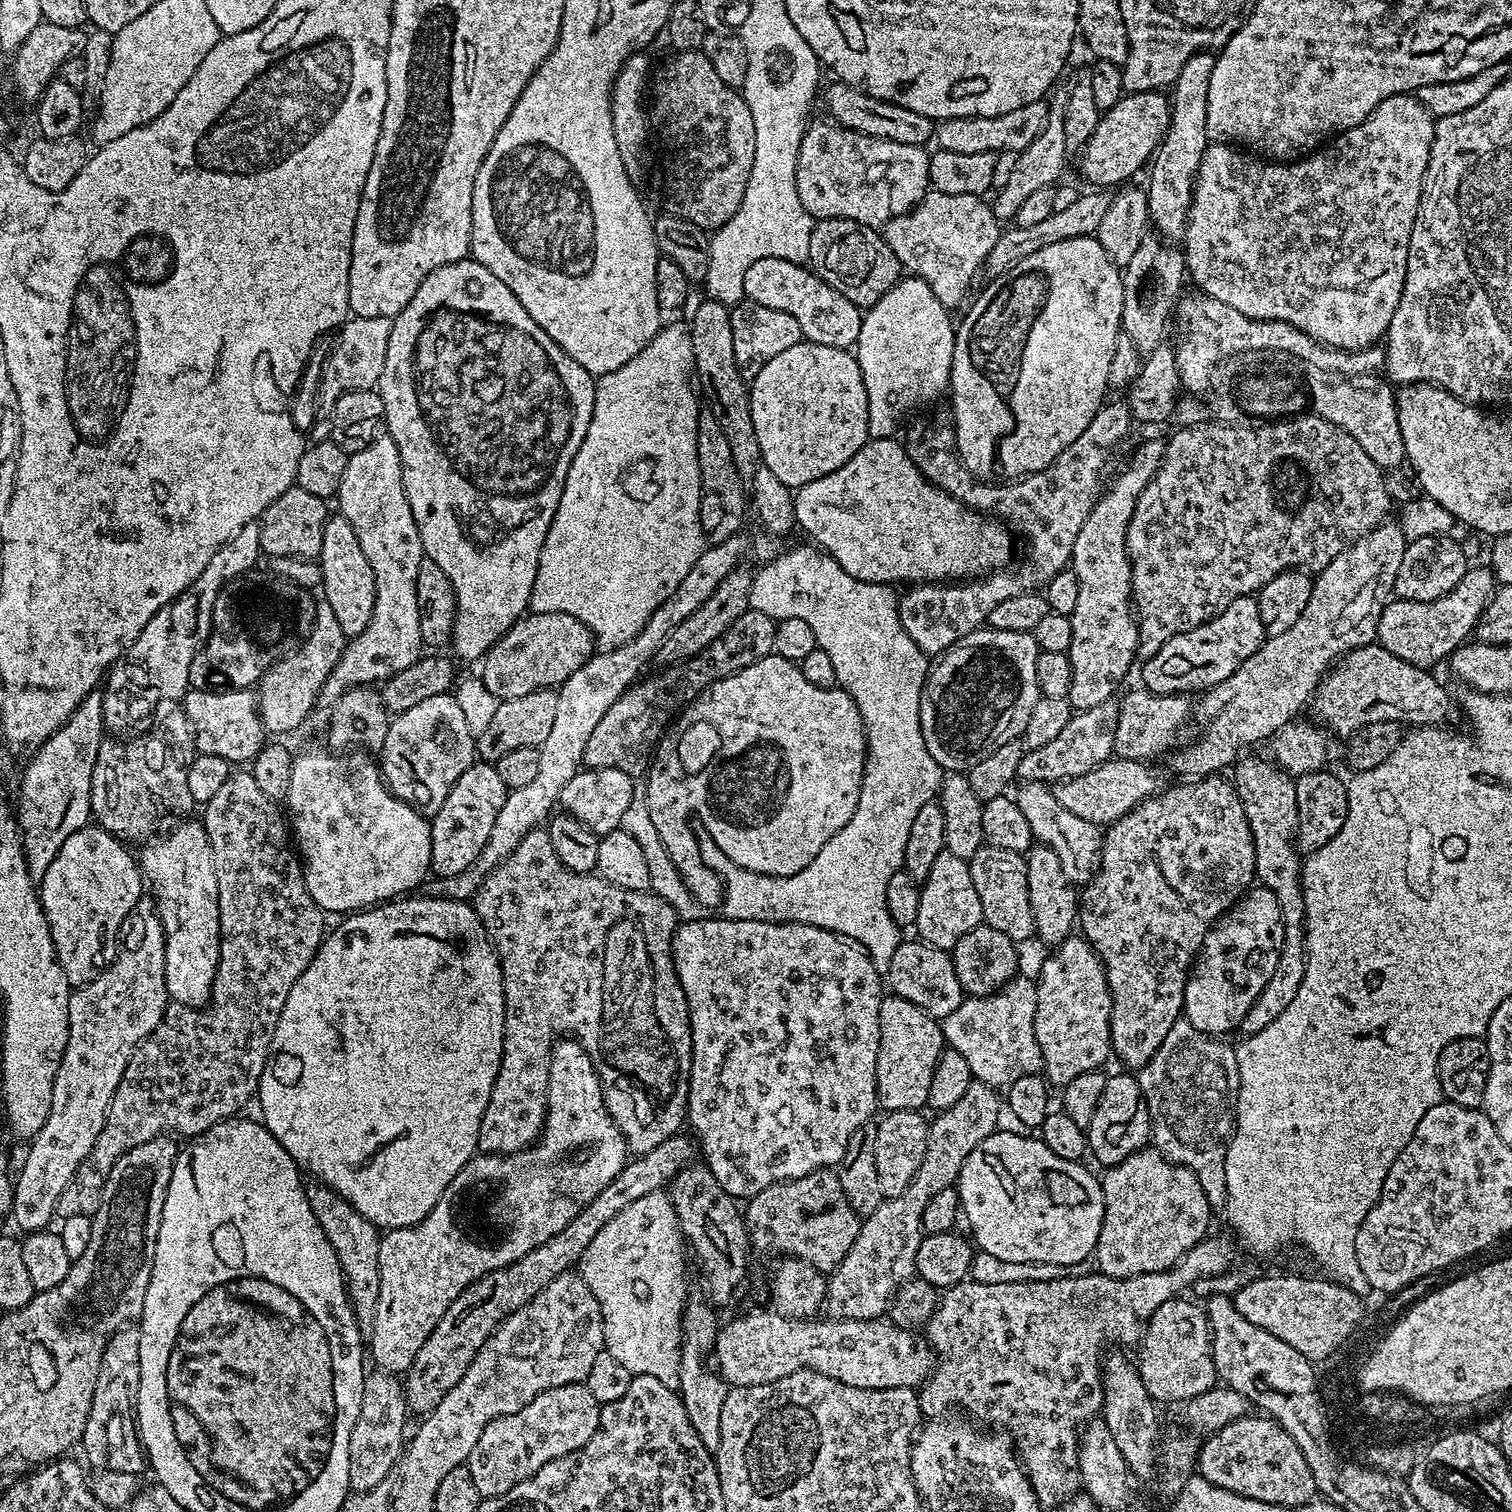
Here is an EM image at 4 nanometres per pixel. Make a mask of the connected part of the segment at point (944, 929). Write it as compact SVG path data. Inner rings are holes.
M947 850L938 854L930 874L922 881L915 935L930 946L951 950L962 934L970 934L970 930L982 923L982 902L978 902L978 890L974 890L974 878L970 878L968 861L954 858L954 854Z

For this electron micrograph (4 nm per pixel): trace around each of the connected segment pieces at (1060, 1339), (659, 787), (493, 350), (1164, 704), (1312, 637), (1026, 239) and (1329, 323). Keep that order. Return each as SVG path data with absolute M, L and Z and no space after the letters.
M1215 1234L1199 1240L1190 1251L1175 1264L1164 1272L1151 1272L1150 1274L1138 1274L1130 1278L1114 1278L1103 1274L1085 1274L1083 1276L1067 1276L1061 1280L1047 1280L1046 1282L1002 1282L1001 1284L983 1284L974 1279L967 1279L962 1284L955 1284L953 1288L943 1289L939 1297L934 1314L926 1325L927 1343L933 1353L938 1357L938 1370L924 1381L919 1389L920 1410L925 1417L932 1418L937 1414L944 1414L947 1408L955 1404L961 1404L969 1417L983 1422L988 1426L999 1426L1003 1431L1009 1433L1014 1441L1014 1447L1023 1463L1024 1471L1028 1473L1028 1480L1036 1497L1040 1500L1045 1509L1055 1509L1057 1506L1069 1500L1071 1496L1081 1491L1082 1481L1080 1478L1080 1434L1082 1426L1093 1419L1104 1407L1104 1382L1102 1379L1102 1357L1105 1355L1108 1343L1112 1346L1124 1346L1120 1344L1139 1345L1141 1336L1144 1335L1144 1326L1150 1322L1154 1310L1162 1306L1162 1302L1175 1300L1187 1290L1191 1284L1204 1280L1207 1276L1220 1276L1232 1264L1232 1244L1226 1237L1216 1237Z
M773 654L762 658L758 662L754 662L754 666L746 666L742 670L714 682L705 692L701 692L675 717L674 723L665 731L660 743L656 746L651 765L646 773L646 781L648 780L646 799L650 818L654 818L654 830L658 830L668 851L668 857L674 862L678 874L686 882L692 899L704 910L719 909L724 899L721 876L714 869L704 865L700 857L698 832L697 829L692 829L692 816L697 816L704 824L710 823L711 820L716 823L716 829L711 829L711 836L721 847L722 853L733 859L738 866L749 868L751 872L761 872L767 876L793 876L798 874L798 870L810 866L810 862L814 862L818 850L822 850L822 846L826 846L826 842L830 842L830 838L834 838L834 834L838 834L838 830L842 830L842 826L846 826L846 822L850 822L850 818L858 806L858 794L864 773L864 758L867 755L868 737L864 735L862 714L856 703L850 698L850 694L846 694L844 689L839 686L823 688L814 686L814 682L806 682L806 674L802 674L799 663L781 656Z
M465 258L434 270L414 290L414 298L396 315L390 330L390 346L386 346L386 366L382 366L378 391L384 403L384 422L387 435L394 438L402 462L402 482L418 534L422 538L425 557L450 578L450 586L456 595L456 621L452 627L450 648L453 648L464 660L479 661L487 654L493 644L512 629L512 625L529 611L530 594L534 590L534 578L538 578L538 558L542 558L542 542L546 542L546 530L554 522L554 510L562 498L566 486L566 474L582 438L586 438L586 429L590 427L590 418L594 414L594 394L596 380L570 354L566 354L526 314L522 302L516 295L486 266L471 258Z
M1137 686L1133 692L1126 693L1124 700L1119 701L1115 755L1126 760L1152 762L1155 756L1160 756L1163 752L1171 753L1177 747L1176 731L1188 716L1188 700L1189 697L1184 694L1163 696L1150 692L1143 686Z
M1385 522L1361 534L1325 568L1319 569L1312 582L1310 602L1306 602L1306 610L1302 610L1298 622L1283 634L1267 637L1230 678L1199 697L1200 716L1208 725L1193 748L1171 753L1173 770L1185 772L1188 778L1219 773L1227 764L1235 765L1239 748L1255 740L1267 741L1293 723L1299 717L1296 715L1309 707L1328 669L1345 652L1377 639L1380 615L1396 587L1405 547L1399 523Z
M1088 190L1085 196L1072 200L1068 205L1057 207L1050 218L1034 226L1008 226L1001 231L998 242L994 244L994 250L990 250L986 272L989 277L1000 276L1007 268L1012 268L1022 258L1030 258L1042 246L1054 246L1054 242L1066 242L1066 238L1078 238L1079 236L1091 236L1096 233L1098 226L1102 226L1102 218L1106 218L1106 210L1110 210L1110 202L1113 193L1108 190Z
M1405 94L1378 102L1378 106L1374 106L1374 110L1365 120L1358 122L1358 126L1339 133L1333 144L1325 143L1315 152L1291 162L1273 162L1231 144L1209 143L1198 166L1196 184L1192 188L1192 205L1188 211L1188 228L1184 231L1182 241L1186 272L1191 283L1193 280L1196 283L1193 285L1199 291L1246 314L1246 318L1290 322L1290 326L1302 330L1307 336L1314 338L1317 344L1324 344L1327 348L1356 352L1360 348L1371 348L1377 342L1383 341L1388 334L1390 318L1394 318L1394 310L1398 310L1402 286L1406 282L1410 230L1414 230L1414 218L1418 214L1418 202L1435 129L1436 120L1428 113L1426 106L1422 106L1415 95Z

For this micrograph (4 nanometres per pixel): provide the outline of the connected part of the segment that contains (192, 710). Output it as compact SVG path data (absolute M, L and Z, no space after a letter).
M231 687L215 691L192 688L184 693L182 707L196 740L197 753L214 754L217 758L226 758L233 766L244 766L264 749L266 733L264 723L260 721L255 691Z

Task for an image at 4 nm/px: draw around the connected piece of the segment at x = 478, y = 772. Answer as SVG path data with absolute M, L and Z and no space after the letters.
M473 762L454 782L450 794L446 794L446 802L431 817L432 841L430 842L431 871L437 877L462 874L482 854L482 846L490 838L490 830L494 830L494 822L498 818L498 810L502 810L502 802L506 802L509 788L498 778L498 770L488 762Z

